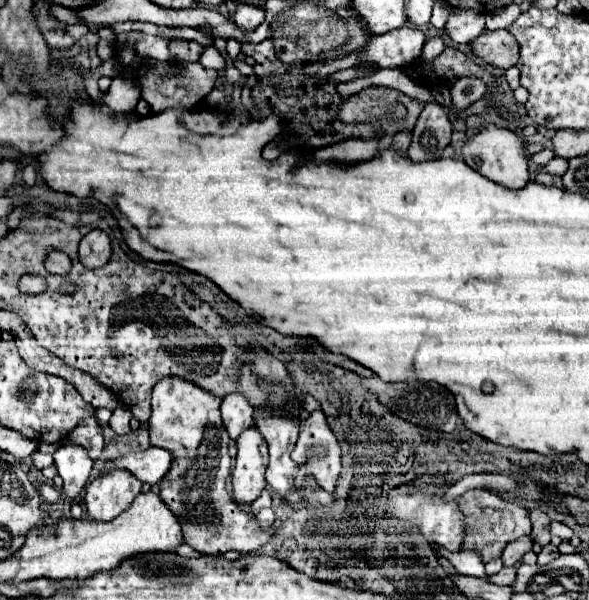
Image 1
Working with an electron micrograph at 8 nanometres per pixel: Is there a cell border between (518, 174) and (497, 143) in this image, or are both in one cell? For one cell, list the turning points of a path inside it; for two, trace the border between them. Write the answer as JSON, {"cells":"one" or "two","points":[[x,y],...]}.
{"cells":"one","points":[[513,158]]}

